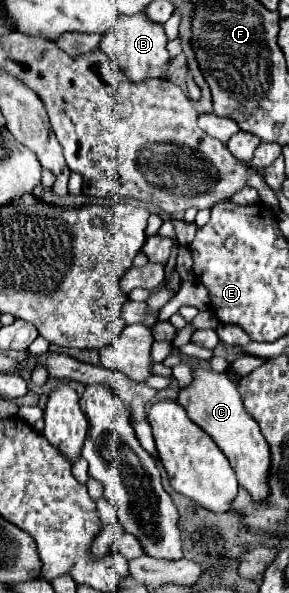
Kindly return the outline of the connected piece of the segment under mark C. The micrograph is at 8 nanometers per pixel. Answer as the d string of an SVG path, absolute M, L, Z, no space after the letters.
M194 366L192 374L194 374L194 380L180 390L178 404L184 406L192 422L202 426L202 430L216 440L218 448L228 456L232 468L236 470L238 484L244 486L254 500L266 498L270 448L260 432L258 422L246 412L246 408L242 408L242 398L238 396L236 380L232 380L228 372L212 372L202 366Z

